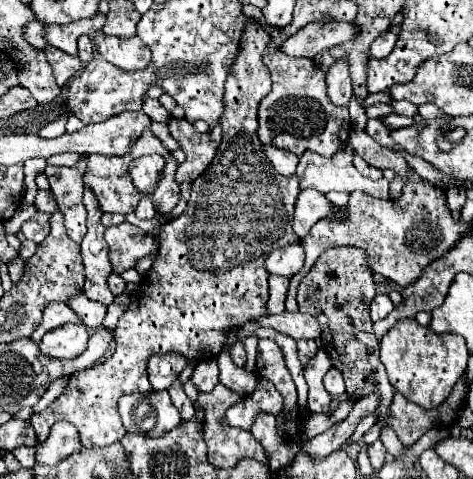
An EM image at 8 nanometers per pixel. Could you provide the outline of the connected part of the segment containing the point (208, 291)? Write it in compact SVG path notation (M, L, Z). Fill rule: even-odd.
M250 19L250 25L246 25L246 33L242 33L242 49L238 51L238 57L234 59L234 65L230 67L230 77L226 79L226 93L224 93L224 99L226 99L226 109L218 121L218 125L222 127L222 143L218 147L218 153L214 157L214 161L206 167L206 173L200 173L194 181L192 181L192 197L188 201L188 207L186 211L178 217L178 219L170 219L168 223L164 223L160 227L160 253L156 255L154 263L152 263L152 269L144 275L142 283L130 293L130 305L128 309L124 311L124 315L120 317L118 325L116 325L116 347L114 347L114 353L110 357L106 357L104 361L100 361L98 365L92 365L88 369L82 369L82 371L76 371L72 377L70 377L70 383L66 387L66 391L62 393L60 399L56 399L46 411L42 411L40 415L32 417L30 425L34 427L36 431L36 437L38 441L46 441L50 429L54 423L58 421L70 421L76 429L78 429L78 435L80 435L80 443L84 447L106 447L110 443L116 443L124 437L126 429L122 425L122 419L120 419L120 413L118 413L118 399L124 395L124 393L146 393L150 391L150 383L148 383L148 373L146 373L146 359L154 353L170 353L170 351L176 351L176 353L182 353L182 355L188 355L190 359L212 359L220 353L220 349L224 347L226 343L226 337L224 337L224 331L226 329L232 329L232 327L240 327L248 321L256 321L258 317L266 315L266 301L268 301L268 271L264 267L264 259L266 255L272 251L272 249L278 249L278 247L286 247L290 243L298 243L300 239L296 237L296 233L292 231L292 215L294 215L294 203L296 203L296 197L300 193L300 187L298 187L298 177L284 177L280 173L276 173L276 169L270 165L268 157L262 153L262 143L256 135L256 129L258 129L258 121L256 121L256 111L258 111L258 103L270 93L270 73L266 69L266 65L262 63L262 53L268 45L270 37L268 33L258 25L256 19Z

